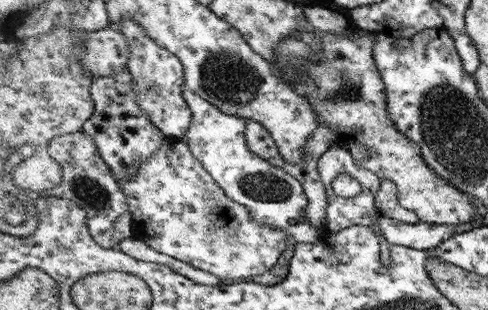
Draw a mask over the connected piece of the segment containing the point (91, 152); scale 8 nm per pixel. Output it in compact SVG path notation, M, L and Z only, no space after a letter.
M79 131L54 138L51 154L64 166L61 186L49 193L61 198L70 198L82 205L88 212L90 233L99 244L108 249L117 249L125 238L134 236L134 214L125 187L114 175L109 163L102 157L95 138L88 132Z

